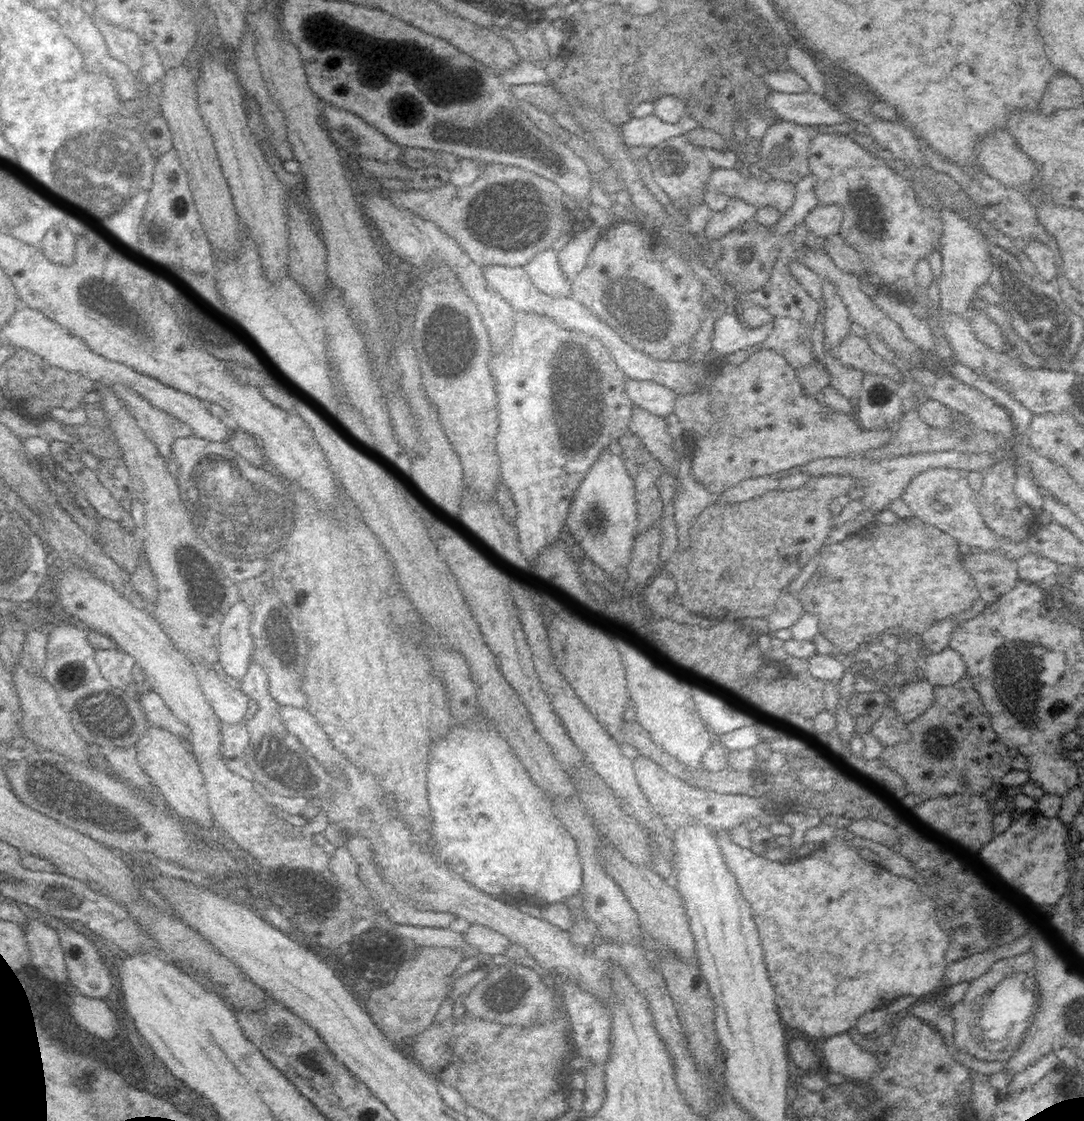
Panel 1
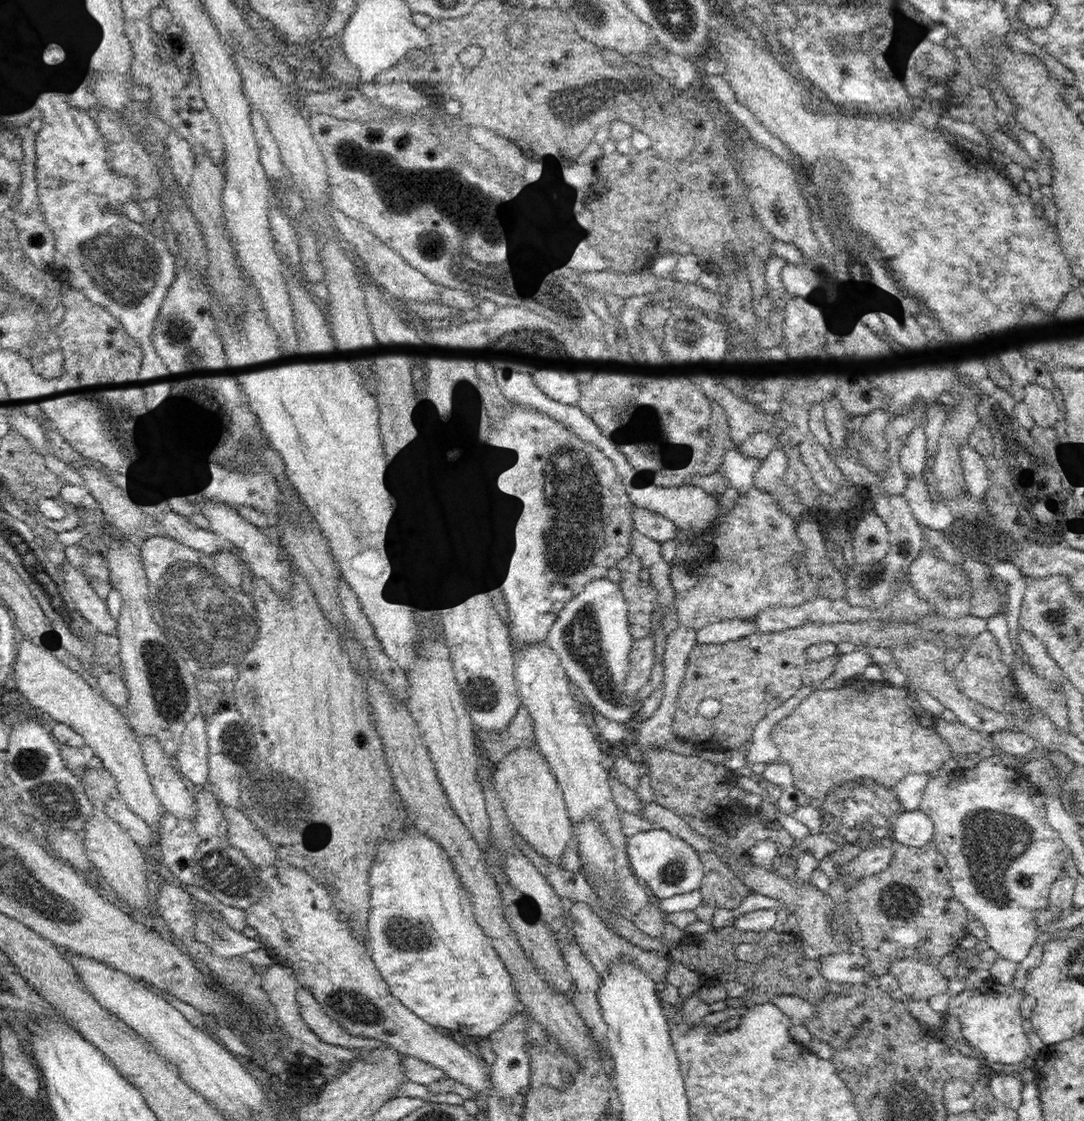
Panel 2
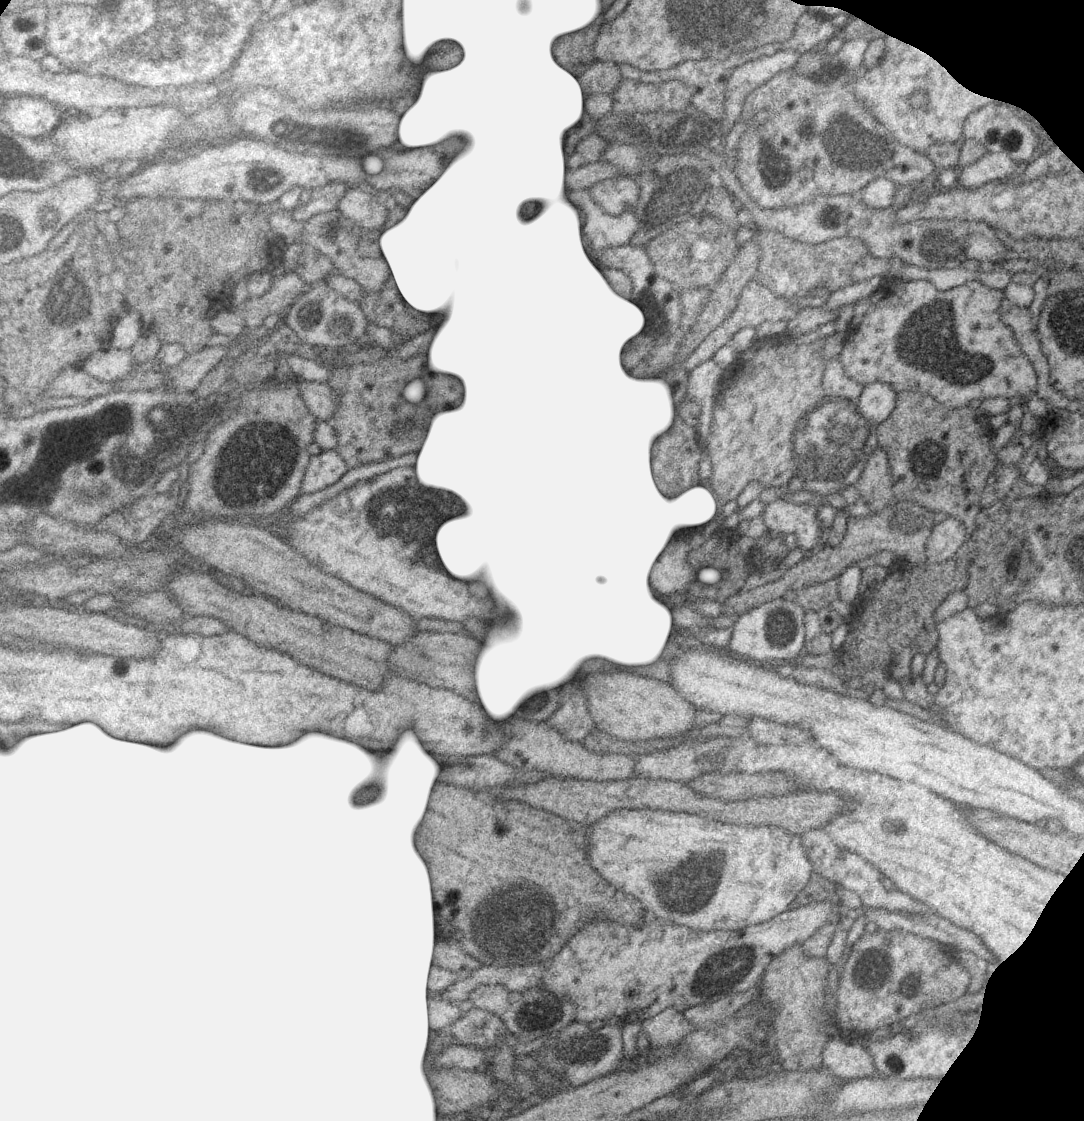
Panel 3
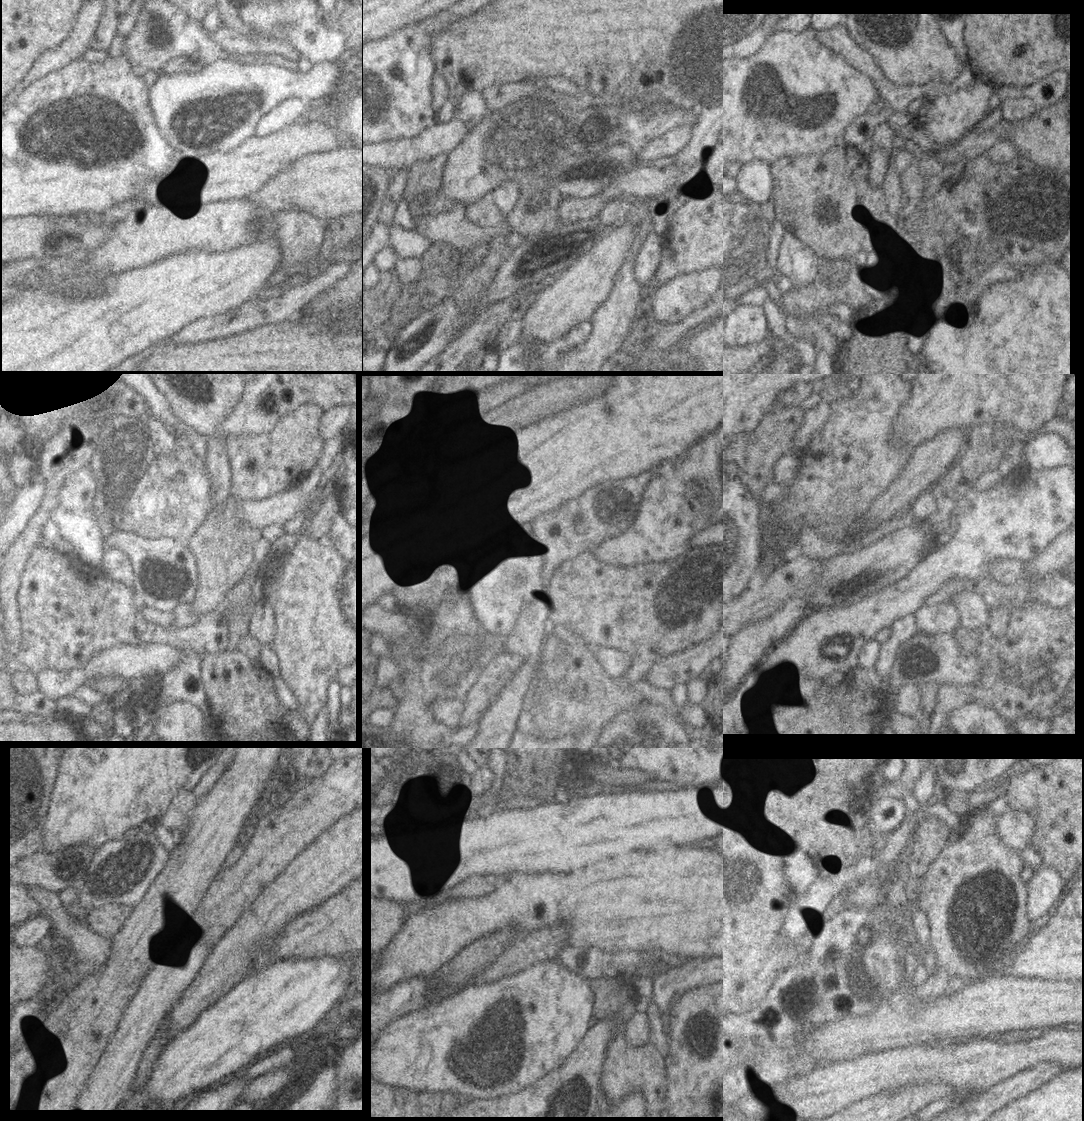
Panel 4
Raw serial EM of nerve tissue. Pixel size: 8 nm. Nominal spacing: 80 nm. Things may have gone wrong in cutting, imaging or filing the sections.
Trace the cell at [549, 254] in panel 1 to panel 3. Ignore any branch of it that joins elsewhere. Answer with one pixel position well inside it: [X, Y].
[324, 469]

